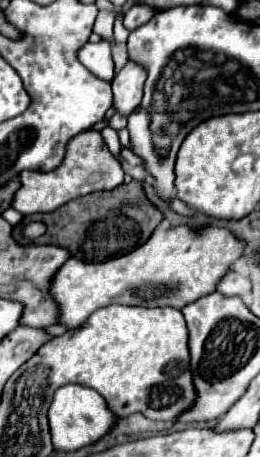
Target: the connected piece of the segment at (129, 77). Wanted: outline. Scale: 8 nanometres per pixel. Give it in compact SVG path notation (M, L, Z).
M127 61L127 65L113 77L113 109L117 113L129 117L135 111L135 107L139 107L145 79L145 69L131 61Z

